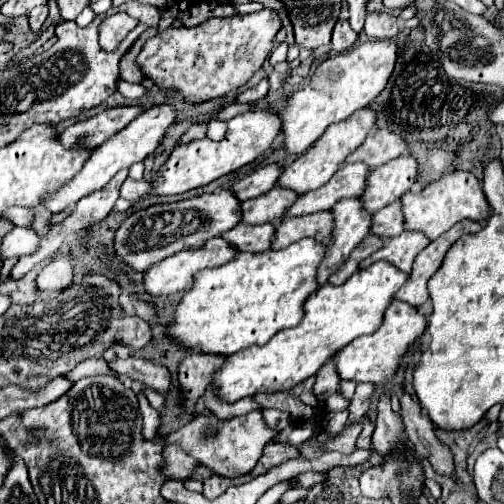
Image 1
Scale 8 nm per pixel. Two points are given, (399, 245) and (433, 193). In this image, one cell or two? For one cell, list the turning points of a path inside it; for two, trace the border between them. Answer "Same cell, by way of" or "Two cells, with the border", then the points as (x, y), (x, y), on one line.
Two cells, with the border (405, 231), (419, 232), (421, 235), (426, 235), (427, 239), (430, 239), (431, 241)

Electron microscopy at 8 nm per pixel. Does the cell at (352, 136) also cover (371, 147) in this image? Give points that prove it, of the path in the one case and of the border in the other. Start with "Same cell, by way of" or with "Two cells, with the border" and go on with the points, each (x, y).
Two cells, with the border (343, 163), (354, 150), (360, 147), (366, 136), (375, 129)

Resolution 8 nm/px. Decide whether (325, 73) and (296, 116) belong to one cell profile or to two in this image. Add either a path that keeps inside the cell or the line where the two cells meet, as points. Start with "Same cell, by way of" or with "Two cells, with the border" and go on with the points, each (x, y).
Same cell, by way of (313, 108)

